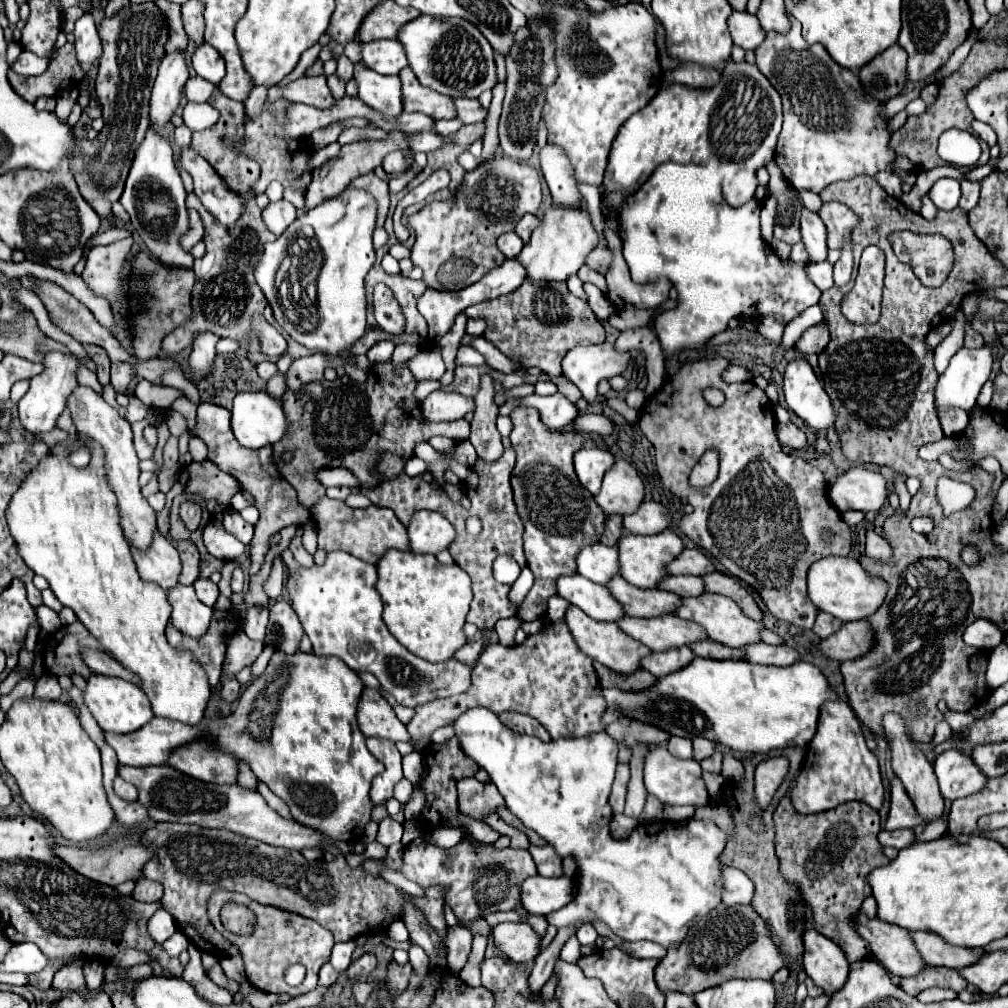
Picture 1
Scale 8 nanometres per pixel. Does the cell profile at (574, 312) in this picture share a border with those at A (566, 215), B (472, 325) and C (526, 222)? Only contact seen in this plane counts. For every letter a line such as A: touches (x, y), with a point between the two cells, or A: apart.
A: touches (545, 279)
B: touches (480, 318)
C: apart

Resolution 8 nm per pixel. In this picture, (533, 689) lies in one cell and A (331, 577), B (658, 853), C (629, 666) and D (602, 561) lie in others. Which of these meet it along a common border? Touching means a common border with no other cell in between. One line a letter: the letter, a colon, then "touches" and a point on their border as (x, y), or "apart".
A: touches (451, 695)
B: touches (475, 707)
C: touches (576, 642)
D: apart

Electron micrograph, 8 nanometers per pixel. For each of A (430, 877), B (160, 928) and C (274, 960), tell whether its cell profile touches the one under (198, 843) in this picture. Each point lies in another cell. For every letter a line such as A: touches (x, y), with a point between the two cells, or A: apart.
A: touches (441, 889)
B: touches (171, 916)
C: touches (261, 904)

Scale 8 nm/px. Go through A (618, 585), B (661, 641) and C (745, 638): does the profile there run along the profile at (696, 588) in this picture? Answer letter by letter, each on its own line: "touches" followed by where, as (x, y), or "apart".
A: touches (669, 591)
B: apart
C: touches (693, 596)

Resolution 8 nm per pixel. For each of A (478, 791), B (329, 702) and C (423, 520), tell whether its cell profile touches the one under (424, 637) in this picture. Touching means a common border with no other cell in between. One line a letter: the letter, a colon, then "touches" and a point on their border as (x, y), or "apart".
A: apart
B: apart
C: touches (421, 553)

